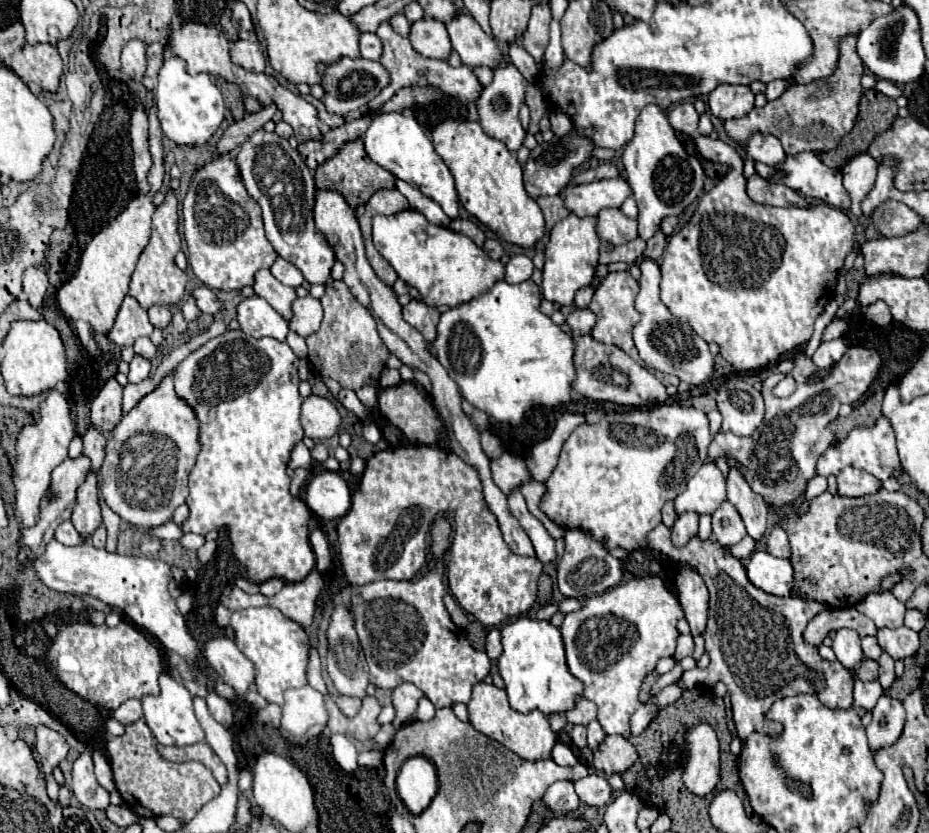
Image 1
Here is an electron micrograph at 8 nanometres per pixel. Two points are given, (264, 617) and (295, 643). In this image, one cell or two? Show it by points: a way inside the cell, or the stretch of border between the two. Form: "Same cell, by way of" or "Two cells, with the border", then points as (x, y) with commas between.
Same cell, by way of (280, 632)

